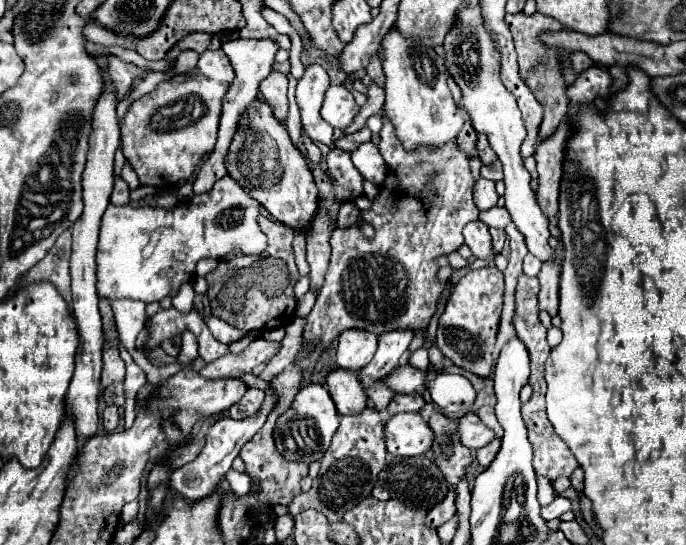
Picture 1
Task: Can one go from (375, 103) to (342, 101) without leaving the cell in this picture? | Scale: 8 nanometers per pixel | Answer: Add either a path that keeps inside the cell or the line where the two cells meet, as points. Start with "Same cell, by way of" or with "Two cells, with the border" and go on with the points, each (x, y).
Two cells, with the border (345, 131), (345, 129), (348, 128), (348, 126), (351, 126), (354, 123), (356, 116), (358, 116), (358, 114), (360, 113), (361, 107)

